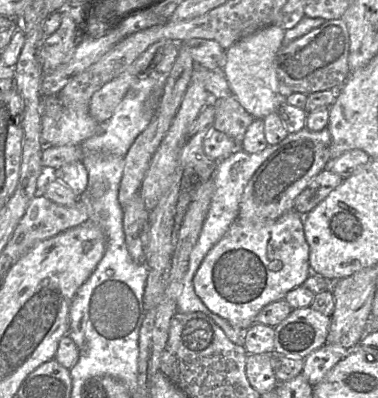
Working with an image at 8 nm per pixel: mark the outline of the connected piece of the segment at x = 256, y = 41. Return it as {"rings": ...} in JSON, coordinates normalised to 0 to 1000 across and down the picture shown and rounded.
{"rings":[[[728,60],[701,65],[672,83],[640,95],[598,123],[587,171],[608,214],[616,239],[672,299],[698,299],[706,289],[733,281],[746,256],[757,254],[738,231],[733,186],[728,176],[728,143],[743,118],[754,78]]]}

